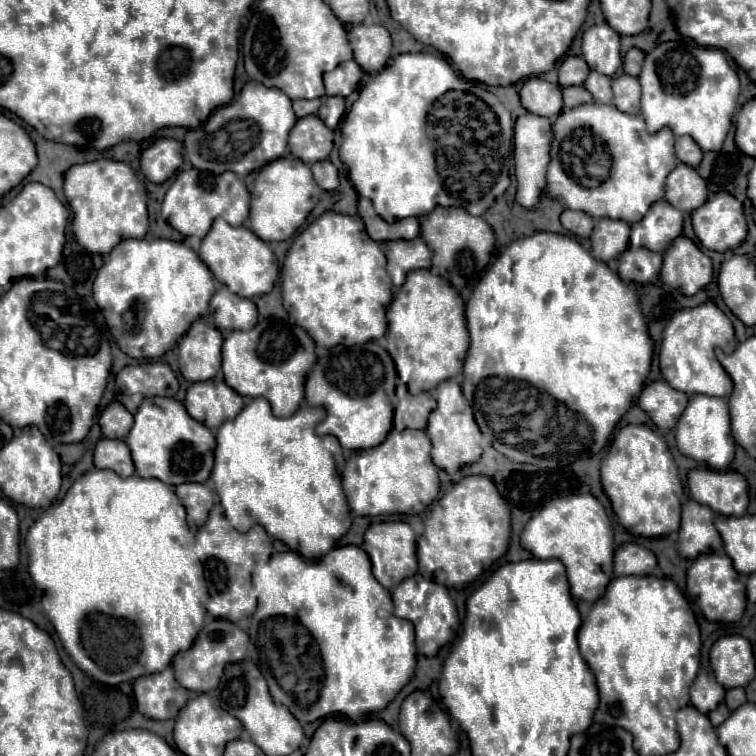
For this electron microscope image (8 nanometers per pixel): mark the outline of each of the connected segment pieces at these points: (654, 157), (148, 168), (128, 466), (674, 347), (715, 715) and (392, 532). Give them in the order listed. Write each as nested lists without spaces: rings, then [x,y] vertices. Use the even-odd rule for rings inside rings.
[[[590,102],[584,106],[576,106],[572,110],[564,110],[558,116],[558,122],[552,124],[552,134],[554,134],[552,152],[550,152],[552,160],[548,166],[548,182],[544,192],[550,198],[560,198],[566,208],[582,210],[592,218],[614,218],[614,220],[624,220],[628,224],[638,222],[640,218],[644,218],[644,214],[654,202],[664,198],[664,180],[678,162],[674,154],[672,130],[664,128],[658,134],[648,134],[642,116],[624,114],[616,110],[616,106],[612,104],[606,106],[606,104]],[[585,126],[590,126],[592,132],[602,138],[608,153],[612,156],[610,176],[596,188],[584,188],[576,180],[572,180],[570,162],[562,162],[560,158],[560,142],[572,132],[572,128]],[[644,178],[646,178],[646,186],[644,186]]]
[[[158,138],[140,156],[140,168],[150,182],[168,180],[182,164],[182,144],[174,138]]]
[[[102,438],[94,448],[94,466],[100,470],[112,470],[120,476],[134,474],[130,448],[122,440]]]
[[[704,302],[696,308],[682,308],[674,312],[664,330],[660,346],[660,372],[664,380],[680,392],[724,398],[732,392],[732,380],[718,362],[718,350],[730,354],[736,346],[738,342],[734,338],[732,322],[714,302]]]
[[[722,702],[722,704],[720,704],[720,706],[718,706],[714,712],[712,712],[712,714],[708,714],[710,722],[712,722],[716,728],[718,728],[718,726],[720,726],[720,724],[722,724],[722,722],[728,718],[728,716],[730,716],[730,710],[728,710],[728,706],[726,706],[724,702]]]
[[[374,522],[364,534],[362,550],[370,556],[372,574],[384,588],[394,588],[404,578],[416,574],[416,536],[406,522]]]

